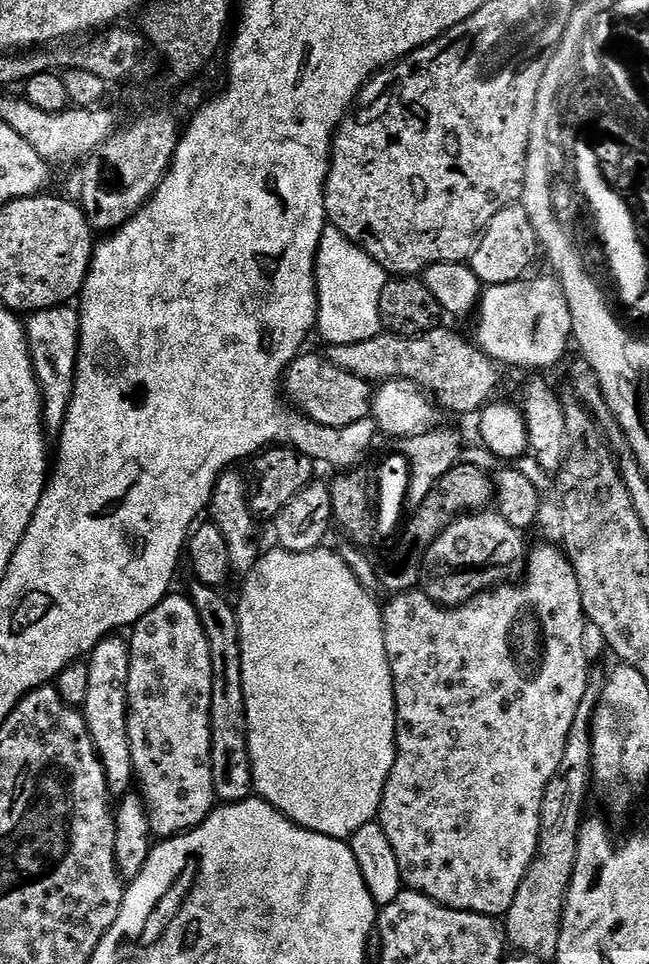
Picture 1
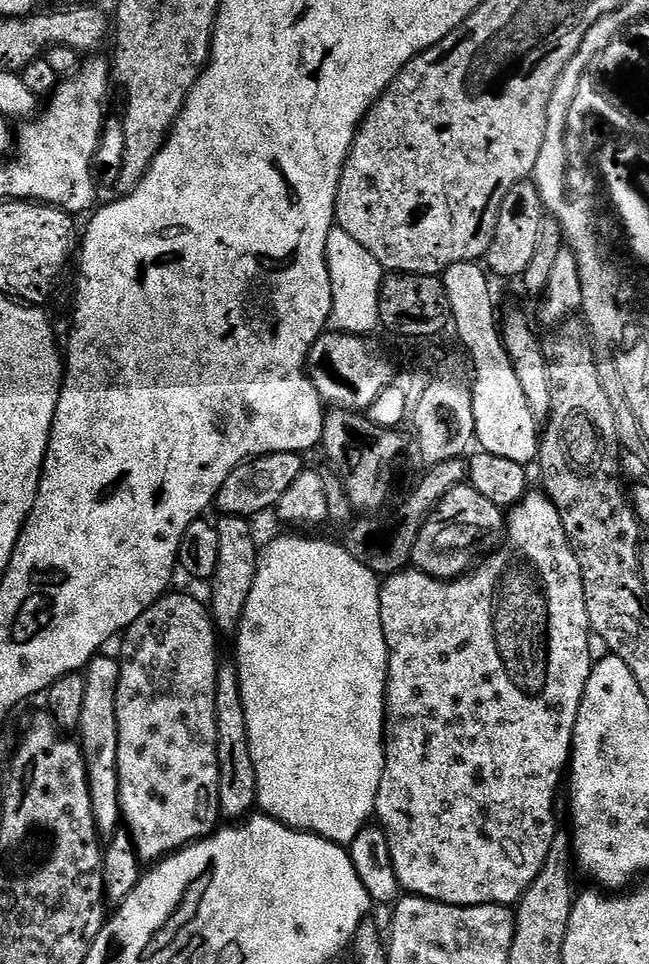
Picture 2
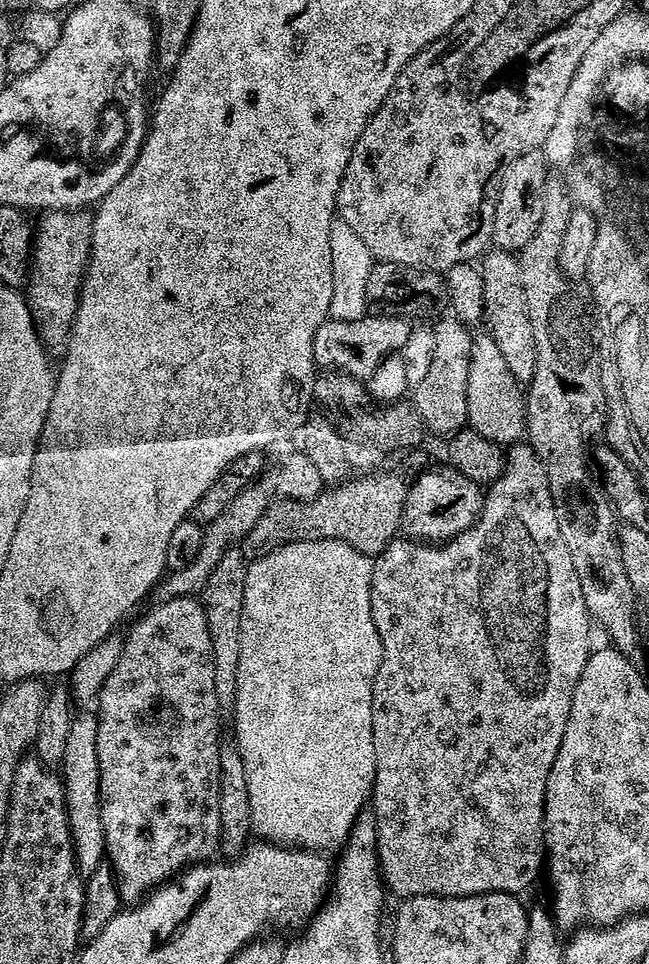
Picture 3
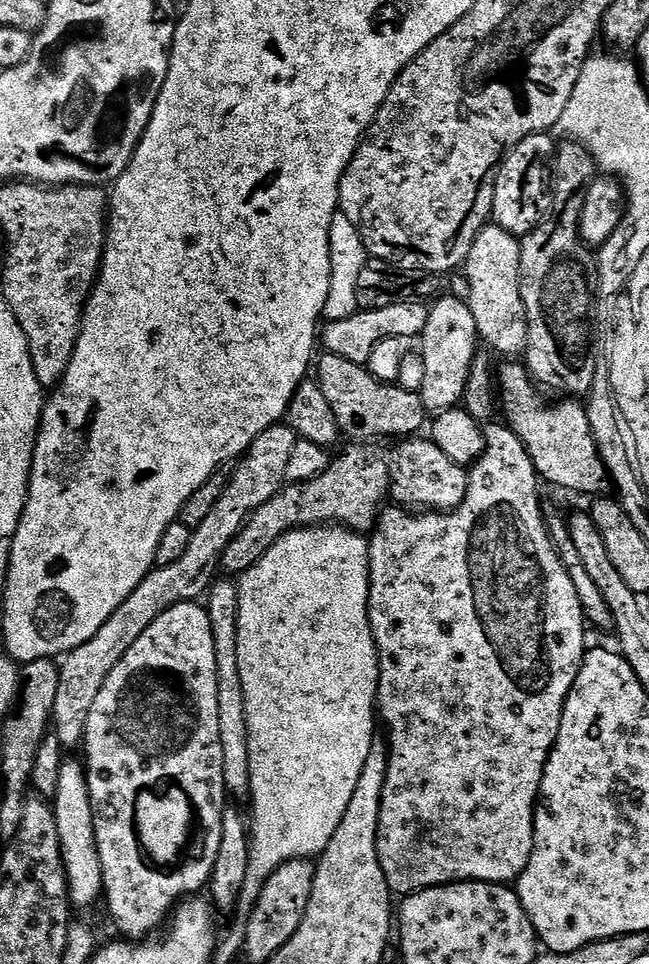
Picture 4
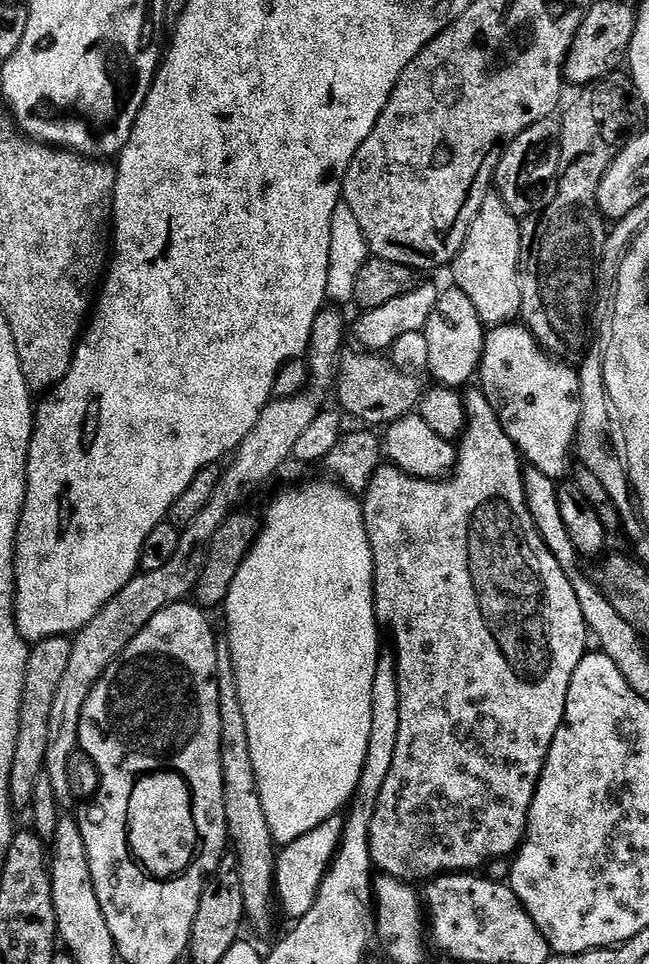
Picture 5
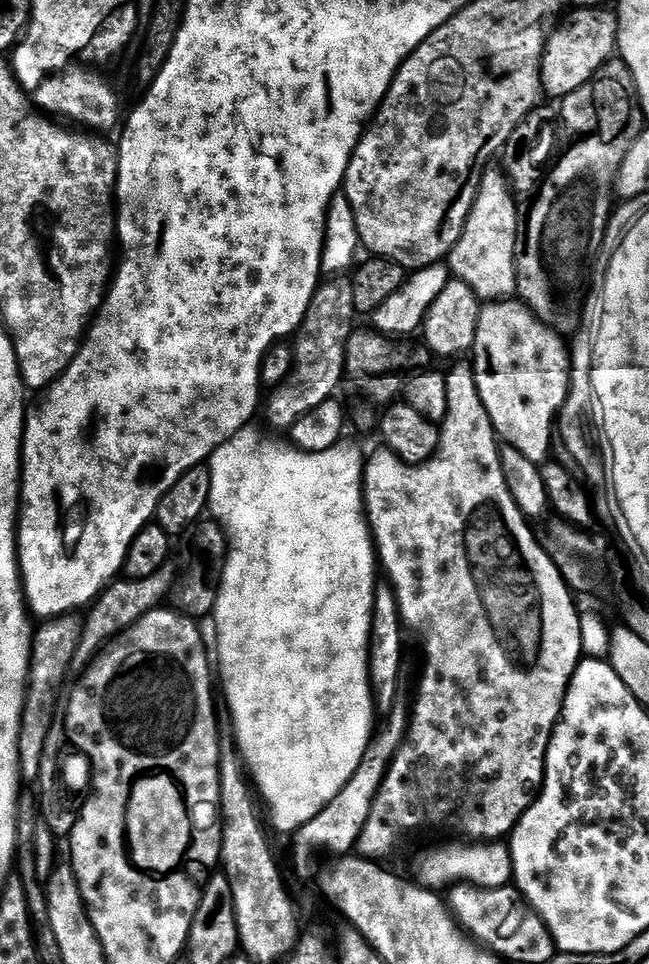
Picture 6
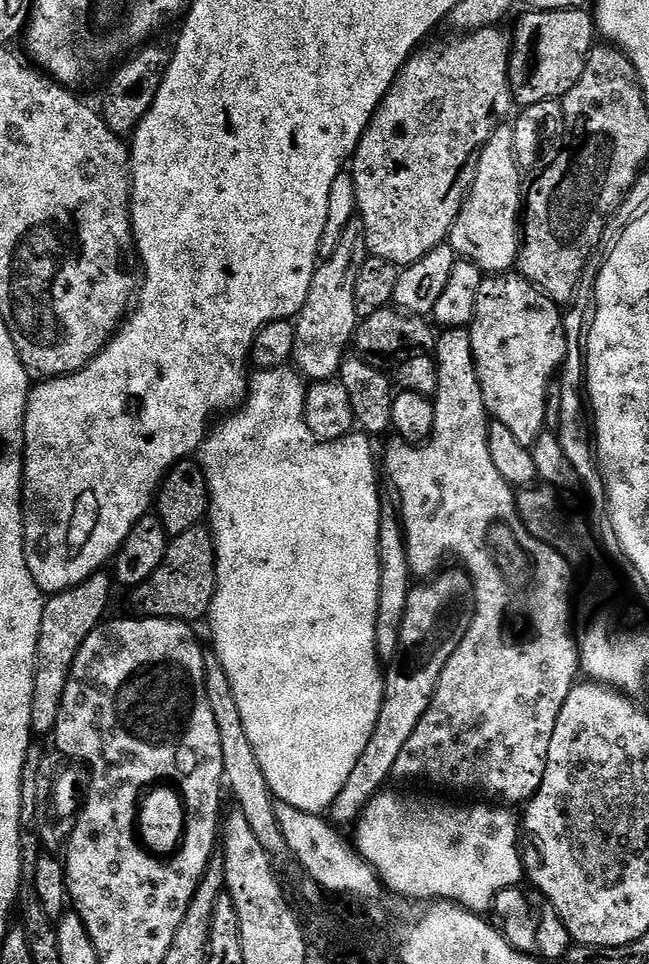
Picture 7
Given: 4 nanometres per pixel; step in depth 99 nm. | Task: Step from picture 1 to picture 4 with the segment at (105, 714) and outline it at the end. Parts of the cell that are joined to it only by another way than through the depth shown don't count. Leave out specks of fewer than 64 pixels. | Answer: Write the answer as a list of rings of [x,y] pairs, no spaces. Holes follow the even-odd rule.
[[[65,759],[62,774],[58,774],[58,790],[50,800],[54,822],[58,828],[58,846],[61,850],[64,877],[68,887],[68,903],[73,909],[88,908],[104,895],[102,858],[98,858],[88,773],[85,765],[79,759],[77,760]]]

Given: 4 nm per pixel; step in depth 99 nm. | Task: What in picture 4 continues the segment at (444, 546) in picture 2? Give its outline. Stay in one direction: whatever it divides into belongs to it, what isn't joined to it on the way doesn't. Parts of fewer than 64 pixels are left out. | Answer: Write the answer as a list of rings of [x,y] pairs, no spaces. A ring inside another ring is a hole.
[[[404,438],[399,441],[396,448],[396,460],[391,461],[392,486],[390,489],[393,497],[397,496],[399,503],[409,510],[431,510],[434,512],[450,512],[458,507],[468,493],[469,469],[458,466],[458,462],[452,461],[430,438]]]

